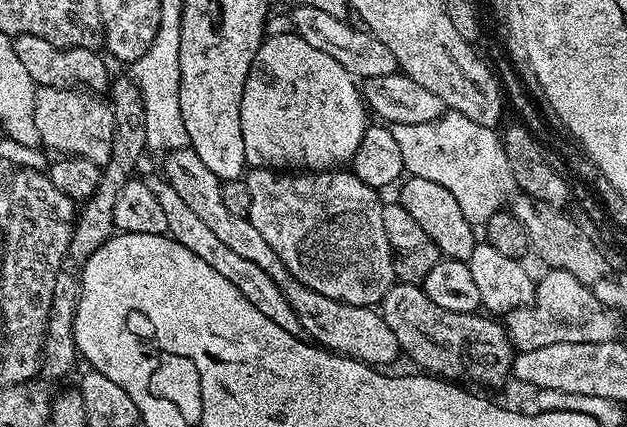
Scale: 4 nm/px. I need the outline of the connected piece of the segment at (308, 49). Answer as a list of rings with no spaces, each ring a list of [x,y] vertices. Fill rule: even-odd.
[[[294,31],[267,37],[260,45],[241,95],[241,139],[245,139],[245,159],[251,169],[331,171],[346,166],[368,124],[369,110],[356,78],[333,55],[305,43]]]

